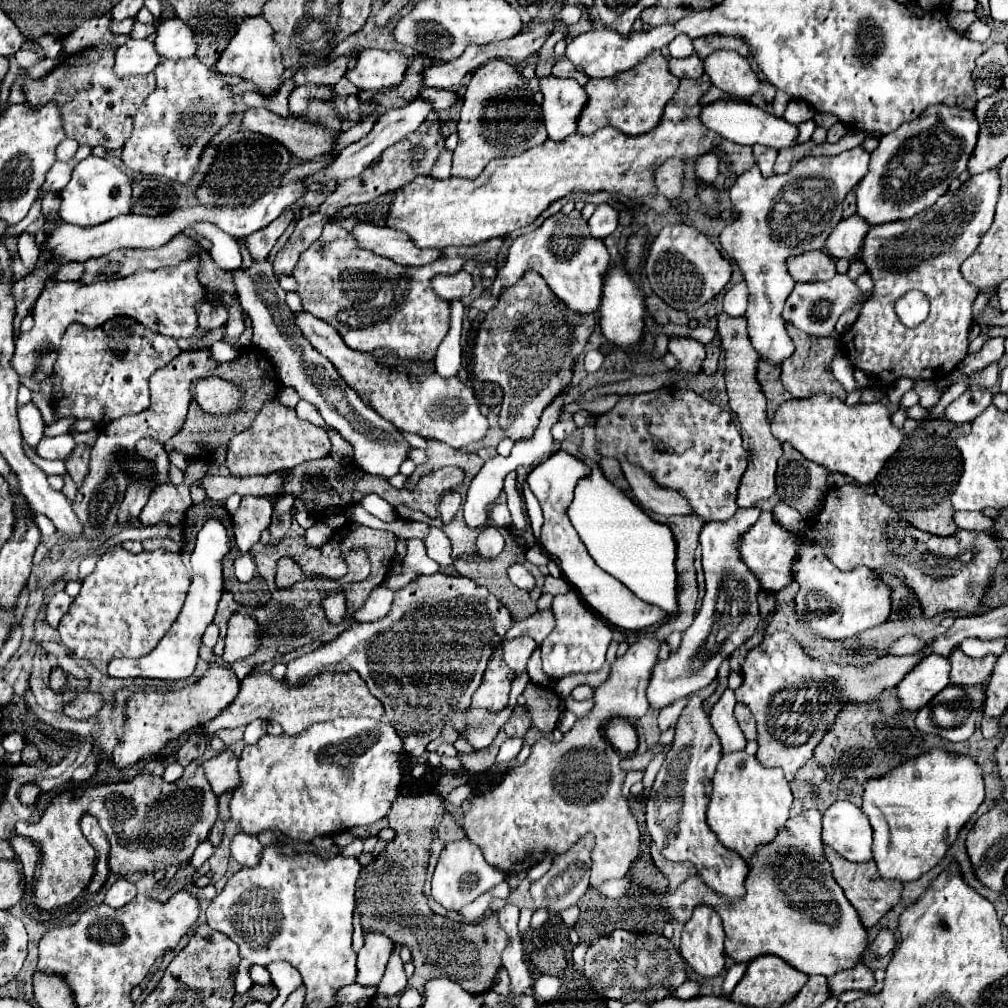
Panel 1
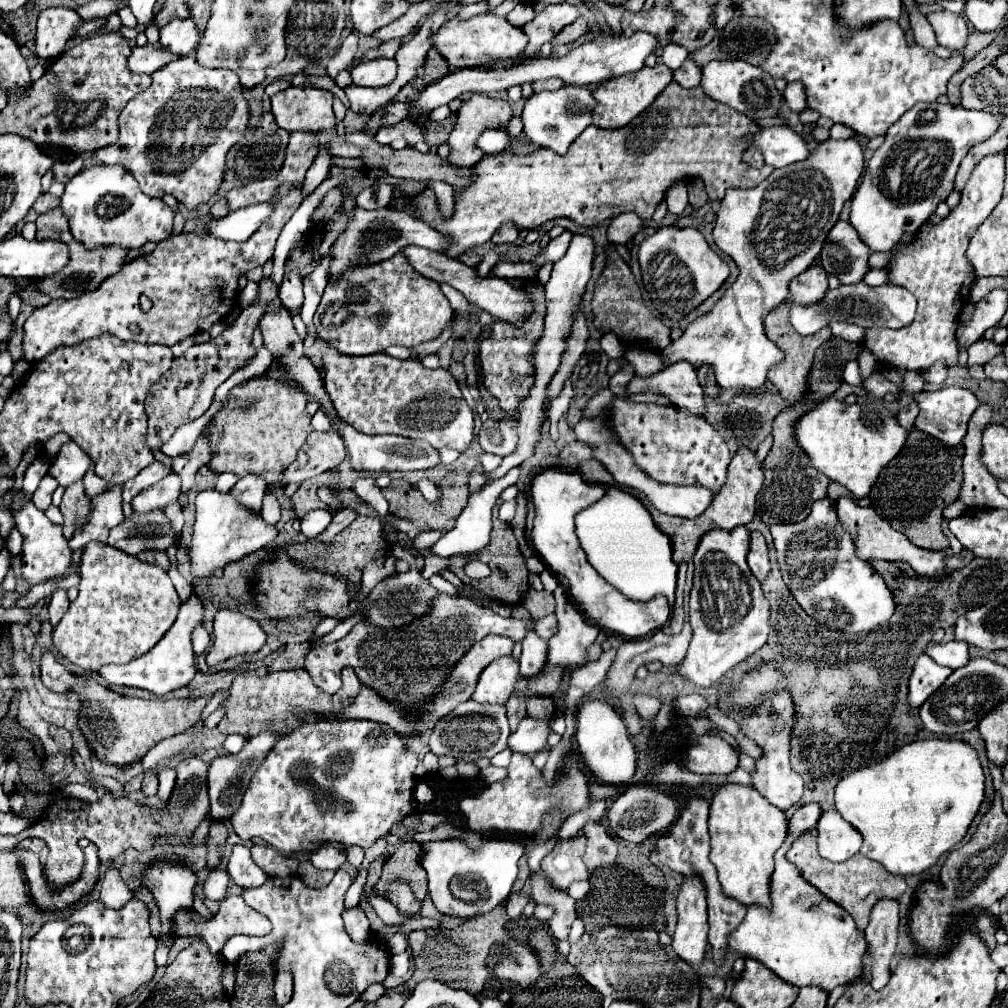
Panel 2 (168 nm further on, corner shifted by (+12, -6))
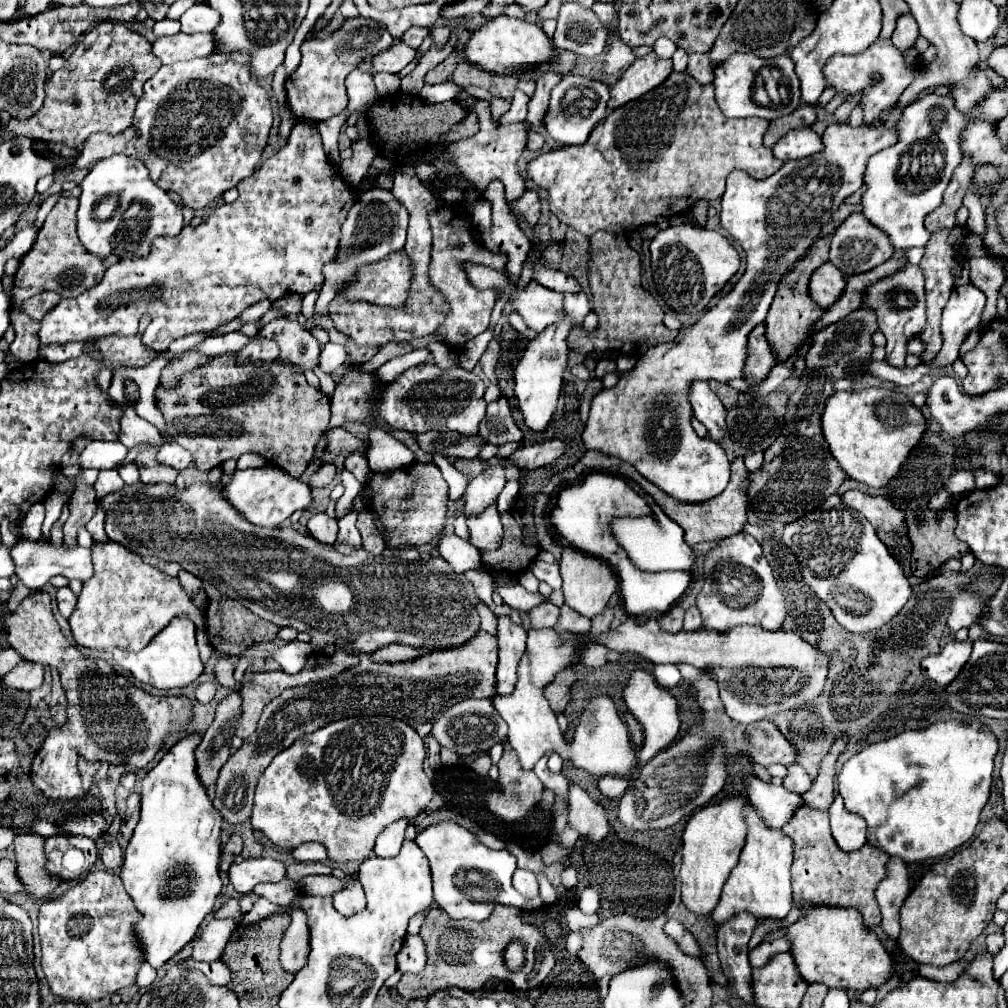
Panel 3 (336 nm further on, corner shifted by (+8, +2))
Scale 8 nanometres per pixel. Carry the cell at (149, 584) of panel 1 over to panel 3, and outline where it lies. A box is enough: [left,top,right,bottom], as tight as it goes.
[69,540,205,652]

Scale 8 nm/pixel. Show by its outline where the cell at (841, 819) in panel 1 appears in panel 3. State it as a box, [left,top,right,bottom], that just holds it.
[829,796,867,852]

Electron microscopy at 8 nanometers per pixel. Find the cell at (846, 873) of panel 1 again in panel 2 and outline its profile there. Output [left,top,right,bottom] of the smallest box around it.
[787,828,905,930]

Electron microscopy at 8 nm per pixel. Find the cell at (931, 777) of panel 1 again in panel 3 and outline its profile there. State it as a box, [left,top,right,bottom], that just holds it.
[837,720,999,864]

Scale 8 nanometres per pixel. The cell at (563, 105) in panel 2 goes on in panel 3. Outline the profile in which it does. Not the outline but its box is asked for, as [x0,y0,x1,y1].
[545,74,609,146]

